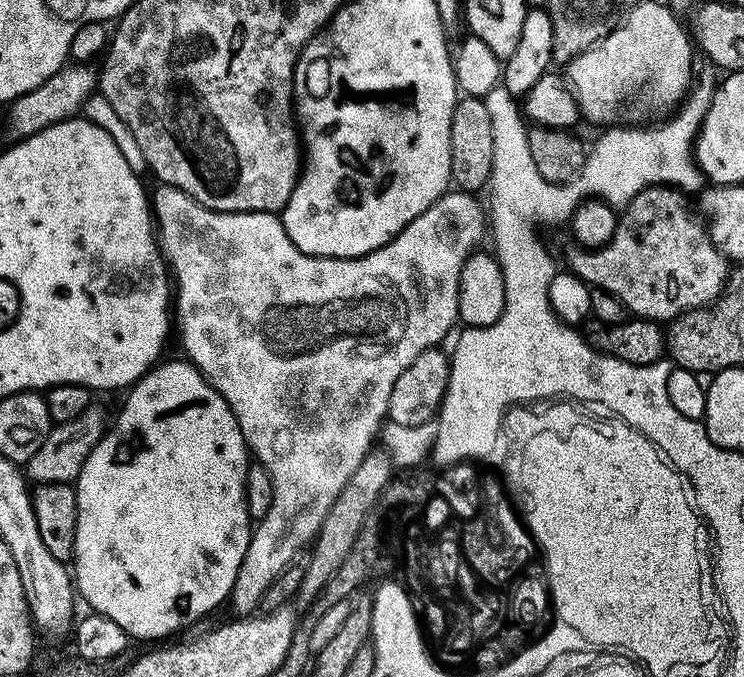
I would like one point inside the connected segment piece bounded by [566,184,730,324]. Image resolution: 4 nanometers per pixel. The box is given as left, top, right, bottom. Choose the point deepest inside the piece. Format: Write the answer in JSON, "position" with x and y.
{"position":[660,262]}

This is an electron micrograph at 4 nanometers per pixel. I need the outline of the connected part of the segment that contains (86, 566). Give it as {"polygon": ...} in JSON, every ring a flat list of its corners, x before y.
{"polygon":[[187,359,172,360,169,364,160,362,151,370,144,373,135,384,127,389,126,395,128,397,124,400,124,405,120,408,120,413,116,416,116,421,111,421,110,427,105,431,104,436,98,442,98,446,94,446,94,450,90,454,90,458,86,458,86,462,82,466,82,474,74,482,76,489,76,497,78,498,78,522,76,523,76,551,74,553,74,588,77,593,89,605,87,606,93,612,100,612,106,618,111,618,113,622,118,622,118,626,122,626,122,630,126,630,129,638,136,636,140,640,156,640,152,642,160,642,163,636,168,636,171,632,176,632,179,628,184,628,187,624,195,622,199,616,204,616,207,612,212,612,220,603,227,601,232,595,232,587,235,584,235,579,238,576,239,567,242,566,243,555,246,554,248,543,251,542,252,533,254,529,254,521,248,514,248,499,246,498,246,482,248,481,248,466,250,463,250,453,248,451,248,440,246,433,240,429,238,422,234,418,234,414,230,410,230,406,225,400,216,392,216,389,208,383,208,379,196,369,195,364,189,362]]}

